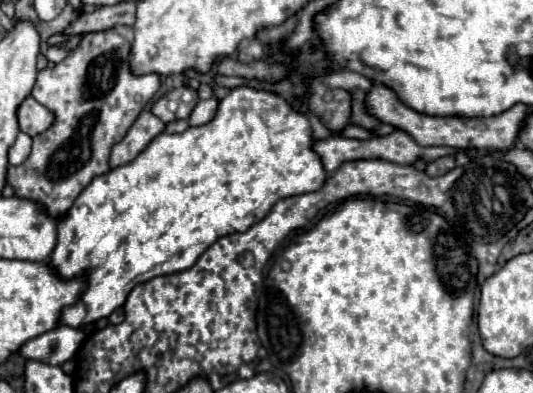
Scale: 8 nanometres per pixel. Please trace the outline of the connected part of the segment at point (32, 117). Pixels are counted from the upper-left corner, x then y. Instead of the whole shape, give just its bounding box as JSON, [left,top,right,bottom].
[18,97,54,137]

